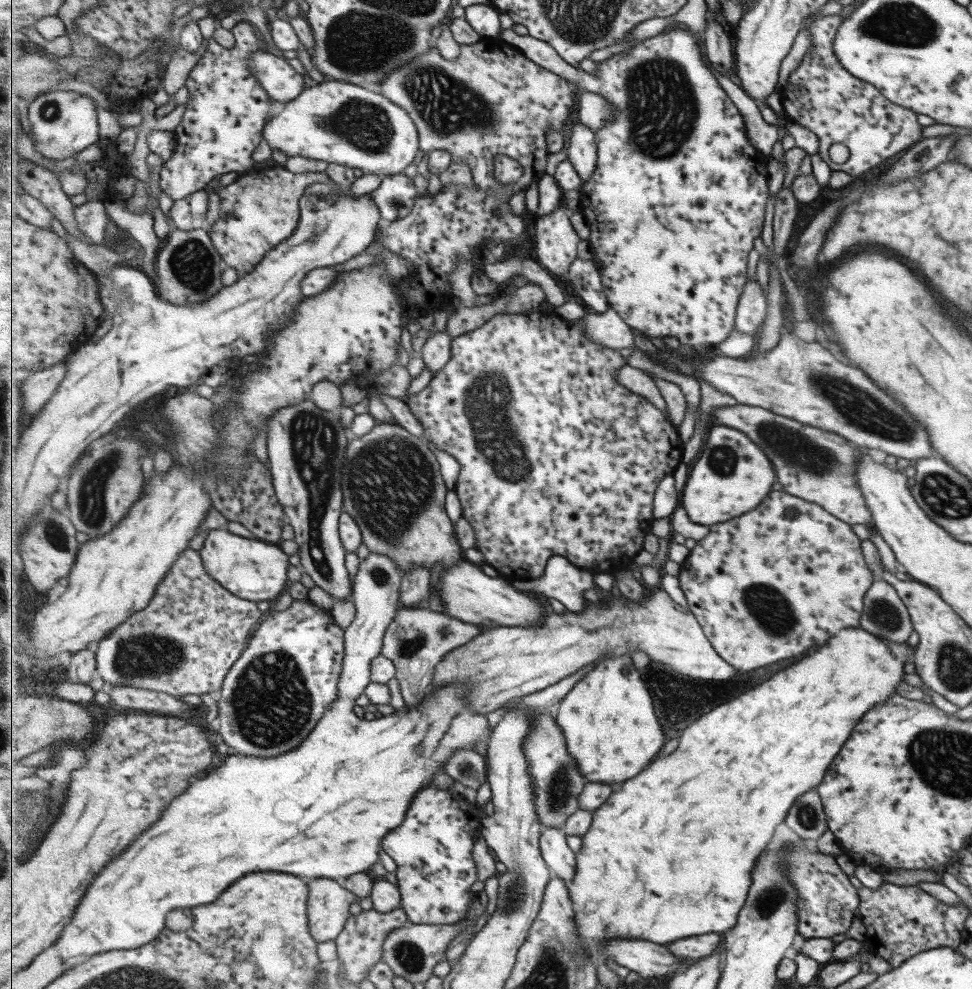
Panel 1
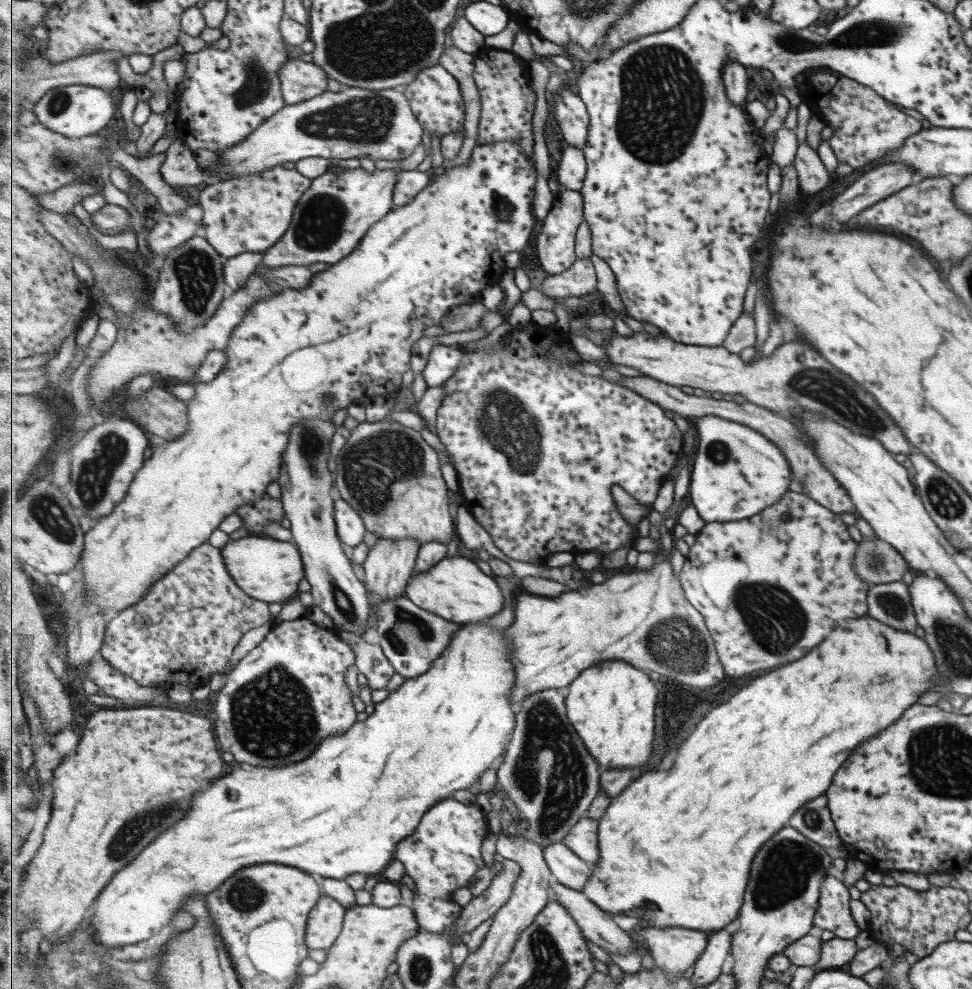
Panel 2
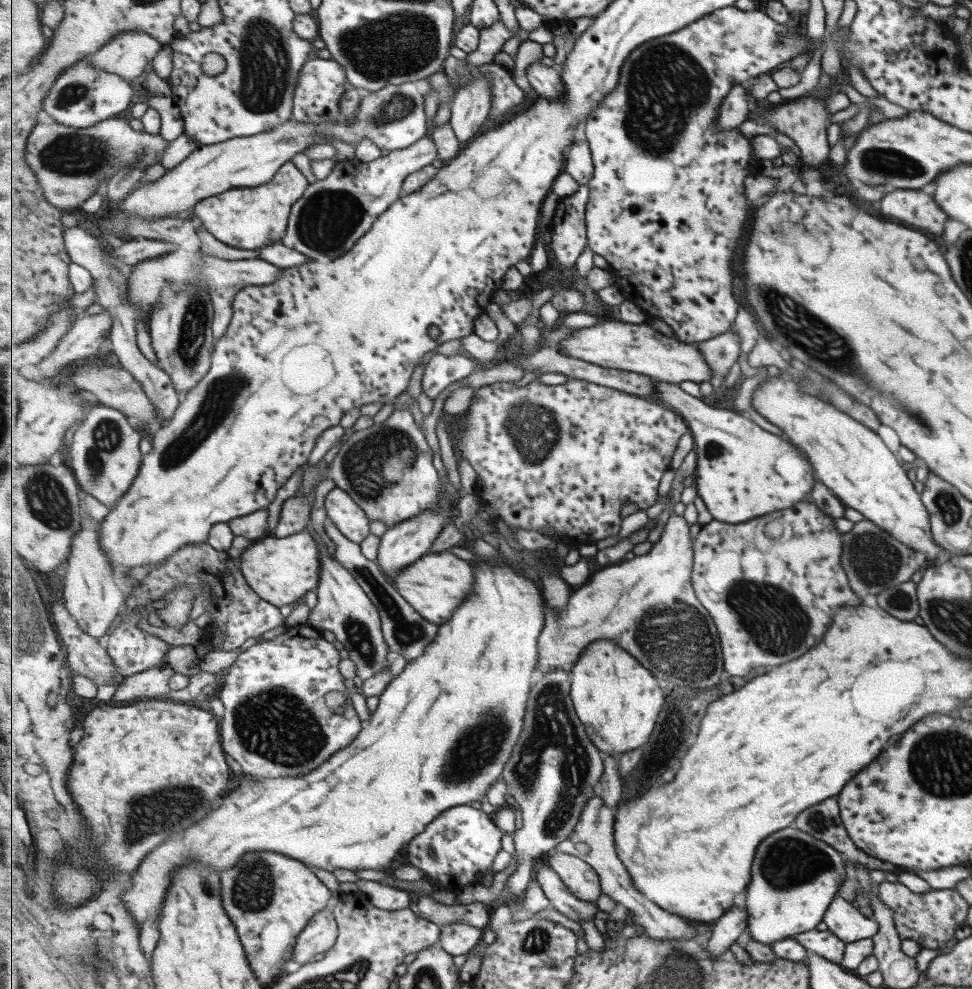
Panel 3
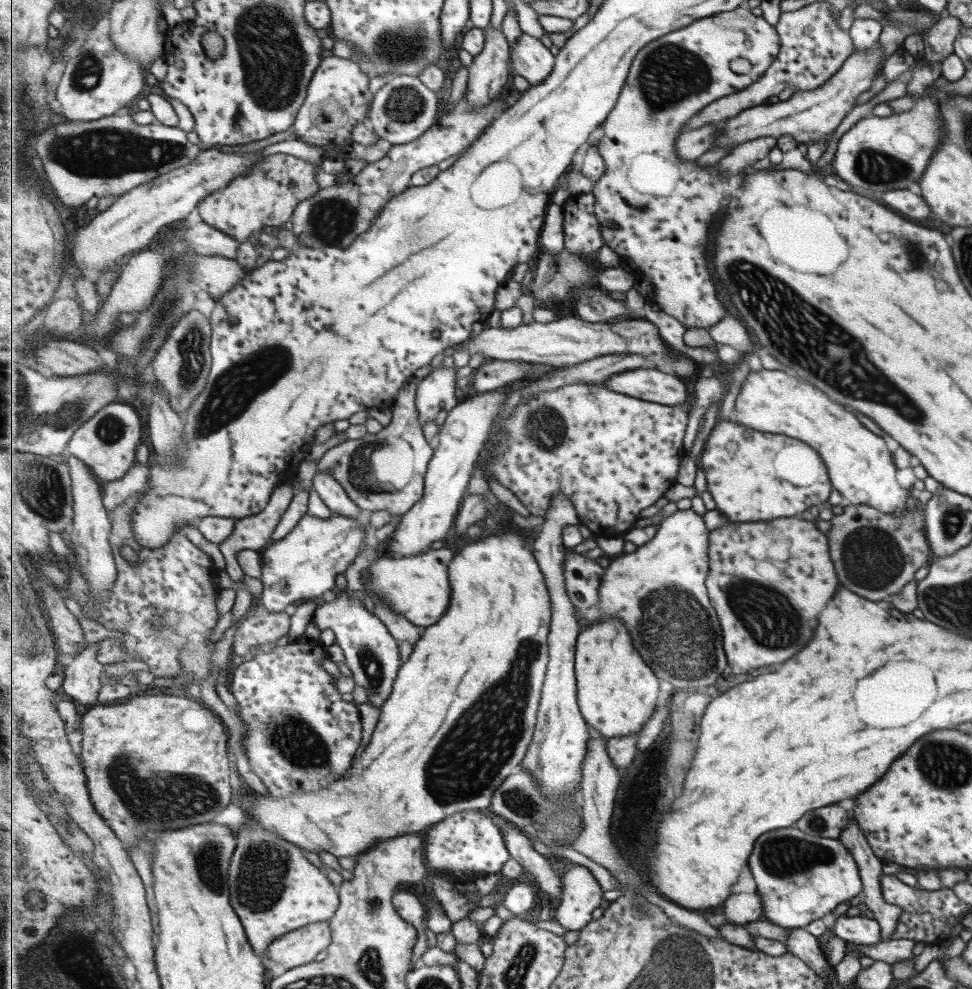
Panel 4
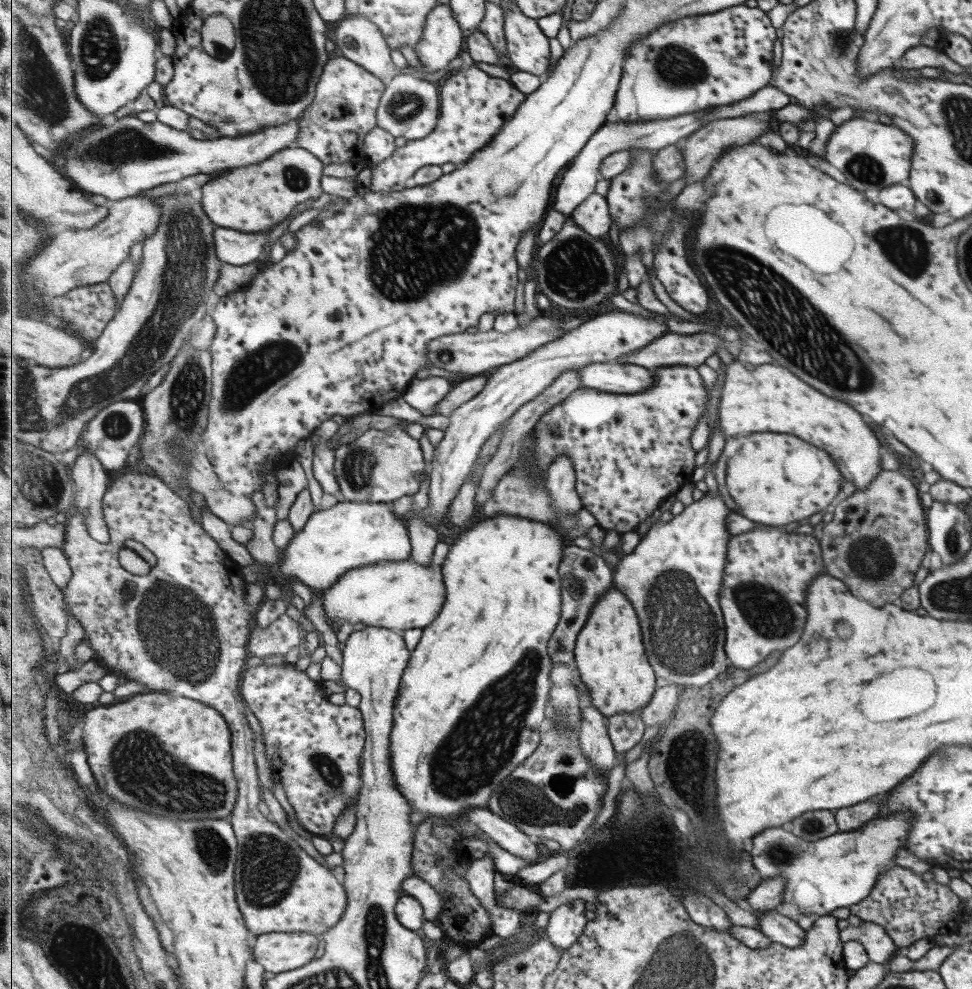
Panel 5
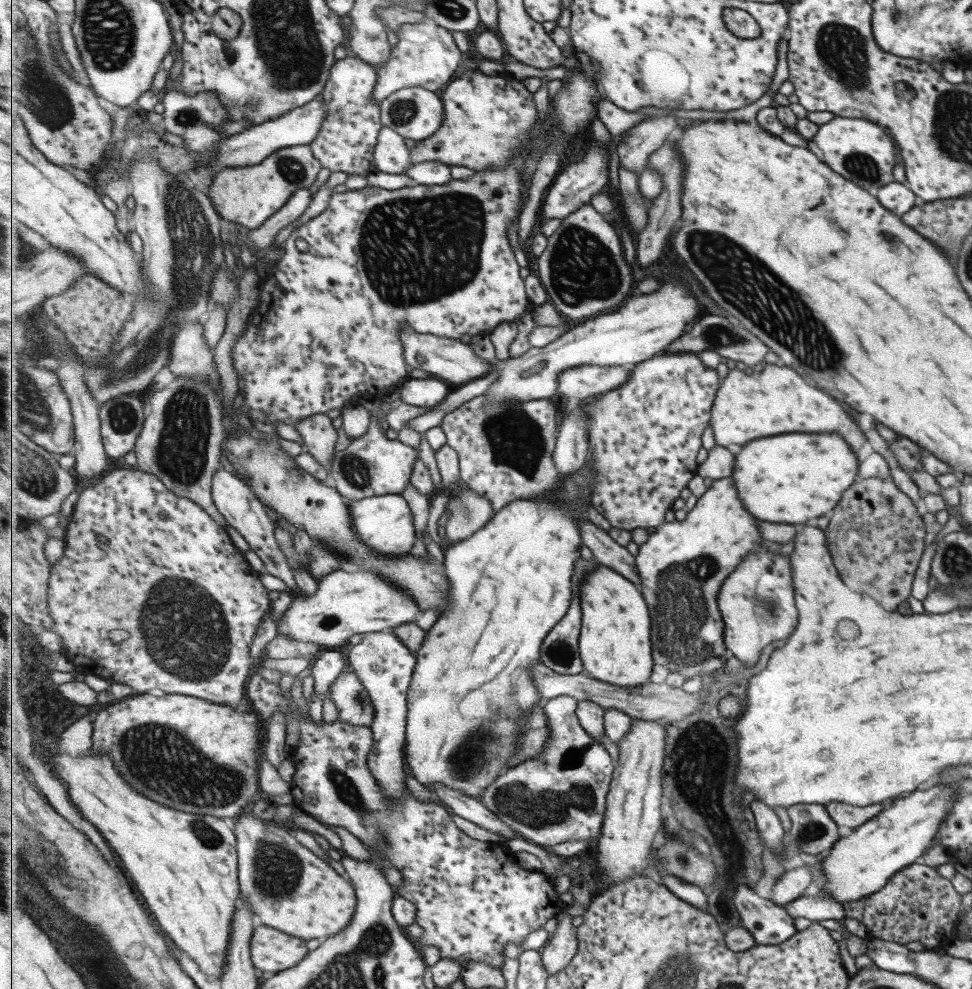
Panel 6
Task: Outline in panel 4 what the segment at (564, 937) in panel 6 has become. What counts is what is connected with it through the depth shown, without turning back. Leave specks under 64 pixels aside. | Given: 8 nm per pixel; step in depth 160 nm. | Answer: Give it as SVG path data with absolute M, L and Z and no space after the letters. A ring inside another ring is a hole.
M573 864L563 876L564 891L560 903L555 906L554 919L566 930L581 930L593 921L593 912L603 906L603 890L591 870L585 866Z

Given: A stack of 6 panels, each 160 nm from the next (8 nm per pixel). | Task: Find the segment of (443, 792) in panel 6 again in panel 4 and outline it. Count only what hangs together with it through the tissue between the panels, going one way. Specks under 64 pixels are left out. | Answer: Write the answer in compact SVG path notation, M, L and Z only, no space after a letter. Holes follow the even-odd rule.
M513 824L501 829L504 833L504 839L508 843L512 859L535 877L540 891L549 896L551 903L559 904L564 891L563 879L553 870L551 862L542 856L542 852L537 852L533 848L530 840L531 833Z

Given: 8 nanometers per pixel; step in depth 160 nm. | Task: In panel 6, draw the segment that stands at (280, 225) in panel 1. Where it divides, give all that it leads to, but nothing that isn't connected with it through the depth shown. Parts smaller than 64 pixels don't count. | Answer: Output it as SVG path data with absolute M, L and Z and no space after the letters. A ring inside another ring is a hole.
M311 145L292 146L277 150L260 165L225 167L216 173L208 195L225 220L255 230L283 209L297 190L311 188L321 167L321 161L312 151Z

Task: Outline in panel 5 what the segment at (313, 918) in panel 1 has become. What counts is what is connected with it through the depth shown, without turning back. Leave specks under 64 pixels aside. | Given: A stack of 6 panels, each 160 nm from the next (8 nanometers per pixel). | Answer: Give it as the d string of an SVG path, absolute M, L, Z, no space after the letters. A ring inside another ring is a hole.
M269 933L258 936L253 956L269 972L287 972L309 964L319 945L325 944L323 936L309 933Z

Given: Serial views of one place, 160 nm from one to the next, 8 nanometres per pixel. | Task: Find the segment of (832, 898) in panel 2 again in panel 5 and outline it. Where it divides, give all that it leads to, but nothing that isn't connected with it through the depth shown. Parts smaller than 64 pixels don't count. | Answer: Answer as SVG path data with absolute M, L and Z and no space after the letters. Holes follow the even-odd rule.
M864 921L862 923L859 927L847 926L838 930L839 941L843 943L856 940L862 944L869 961L881 964L885 970L889 970L888 963L898 947L893 944L882 926Z

